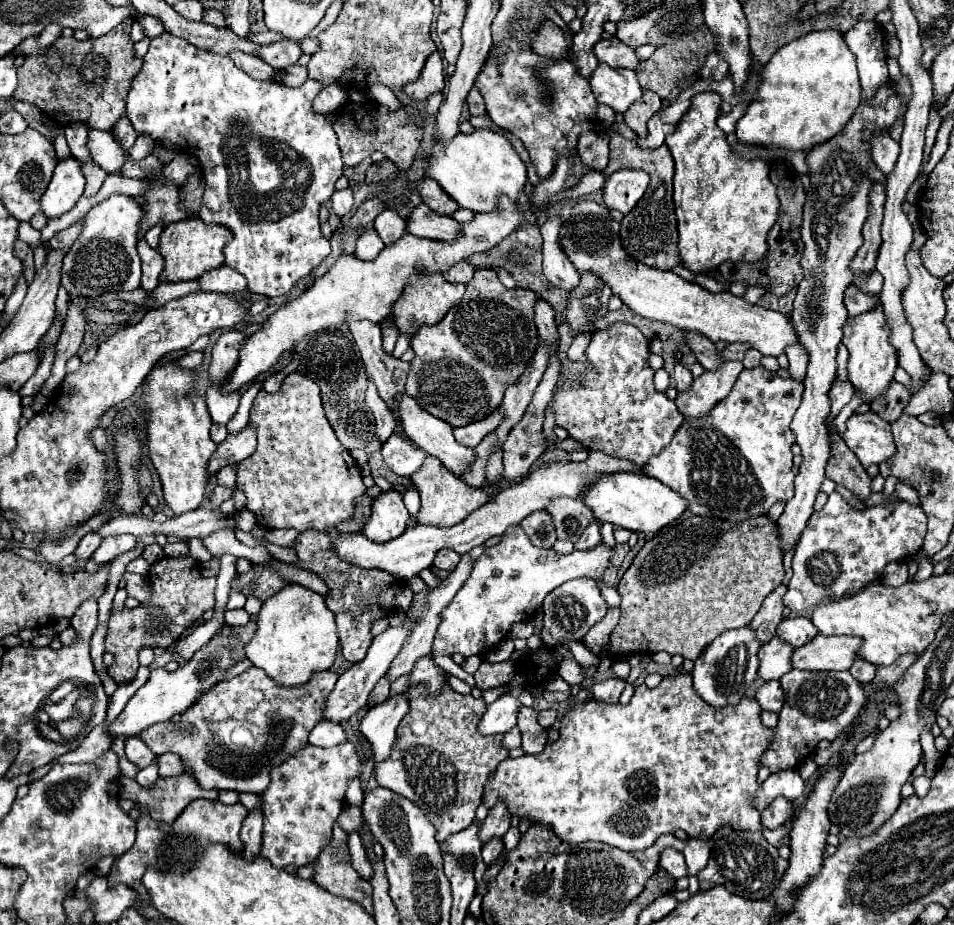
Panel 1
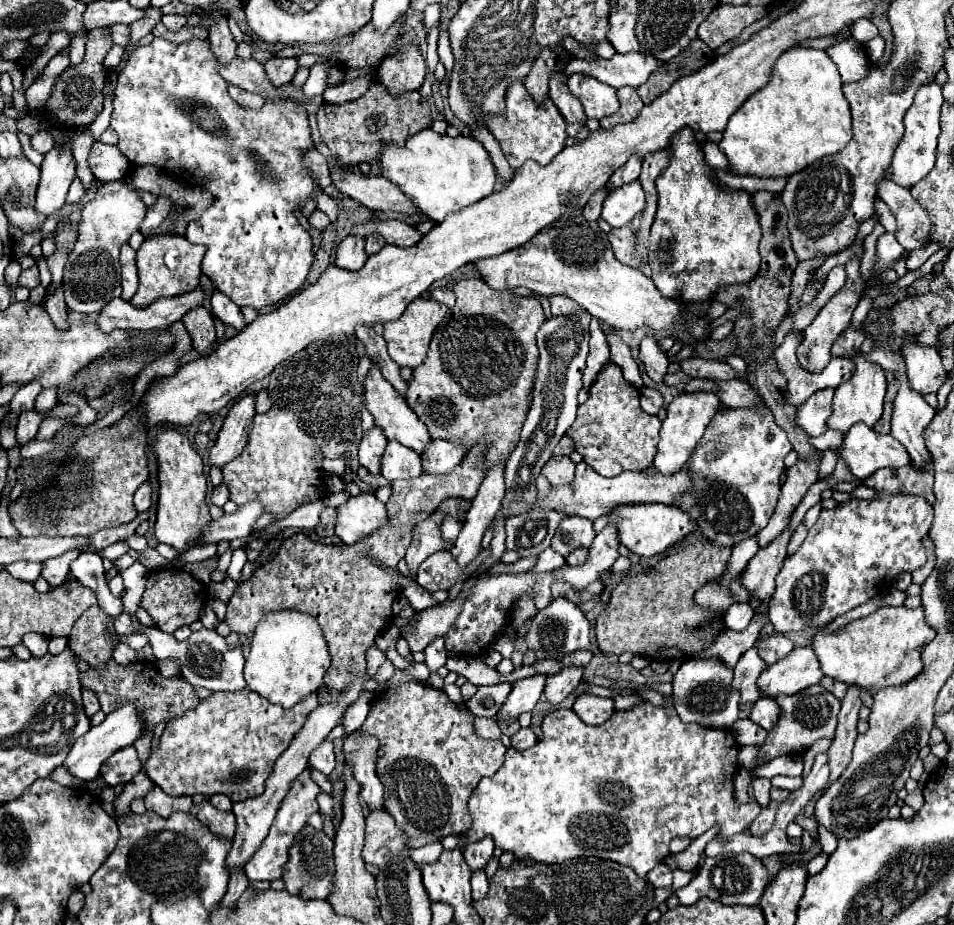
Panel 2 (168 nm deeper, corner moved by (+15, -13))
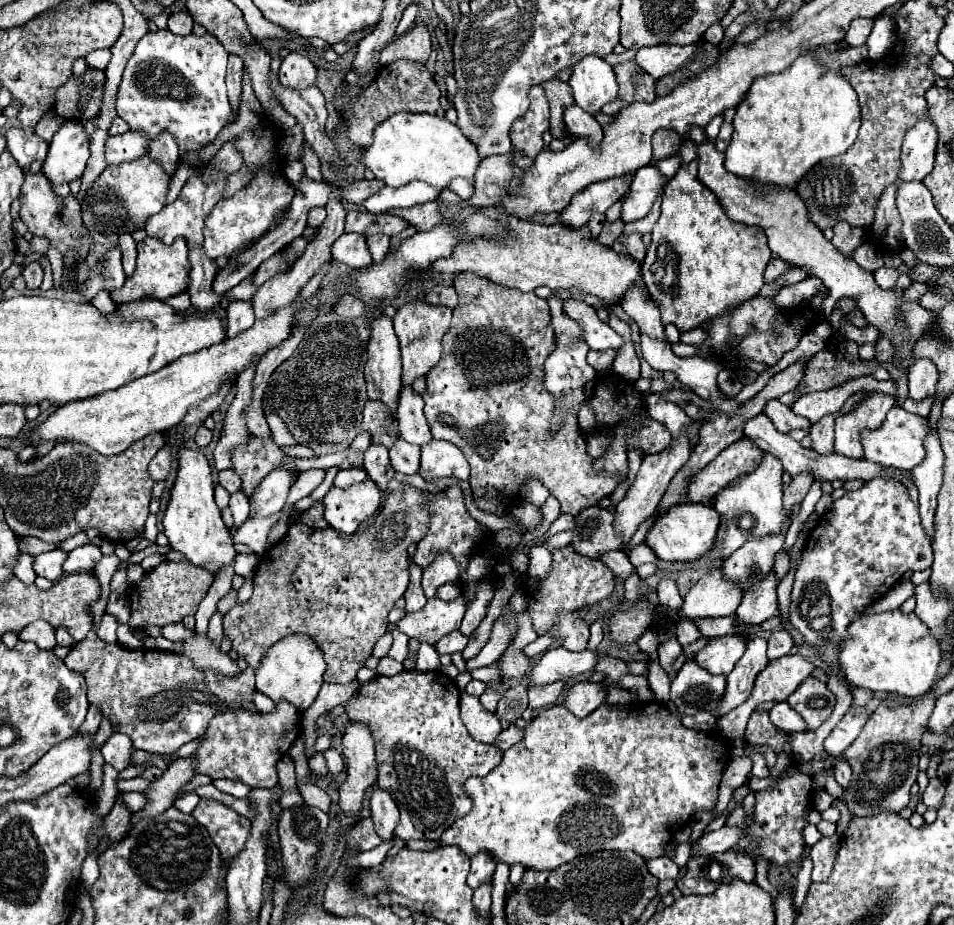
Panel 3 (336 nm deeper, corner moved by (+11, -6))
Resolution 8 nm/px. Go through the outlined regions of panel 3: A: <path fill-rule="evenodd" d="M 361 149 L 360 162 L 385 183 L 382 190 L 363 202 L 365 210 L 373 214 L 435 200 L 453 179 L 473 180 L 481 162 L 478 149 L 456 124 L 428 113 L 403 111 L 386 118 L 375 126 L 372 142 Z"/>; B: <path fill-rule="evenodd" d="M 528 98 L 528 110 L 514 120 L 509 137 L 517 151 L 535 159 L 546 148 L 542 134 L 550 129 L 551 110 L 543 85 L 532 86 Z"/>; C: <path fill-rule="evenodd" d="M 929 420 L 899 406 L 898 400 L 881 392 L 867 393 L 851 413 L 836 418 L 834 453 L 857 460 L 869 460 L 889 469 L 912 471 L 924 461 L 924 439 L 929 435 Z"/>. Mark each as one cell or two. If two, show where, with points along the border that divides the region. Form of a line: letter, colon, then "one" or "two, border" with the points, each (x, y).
A: two, border (385, 185), (397, 187), (408, 181), (420, 180), (435, 185), (441, 190)
B: one
C: two, border (897, 404), (887, 412), (881, 426), (877, 429), (865, 430), (860, 435), (864, 458)

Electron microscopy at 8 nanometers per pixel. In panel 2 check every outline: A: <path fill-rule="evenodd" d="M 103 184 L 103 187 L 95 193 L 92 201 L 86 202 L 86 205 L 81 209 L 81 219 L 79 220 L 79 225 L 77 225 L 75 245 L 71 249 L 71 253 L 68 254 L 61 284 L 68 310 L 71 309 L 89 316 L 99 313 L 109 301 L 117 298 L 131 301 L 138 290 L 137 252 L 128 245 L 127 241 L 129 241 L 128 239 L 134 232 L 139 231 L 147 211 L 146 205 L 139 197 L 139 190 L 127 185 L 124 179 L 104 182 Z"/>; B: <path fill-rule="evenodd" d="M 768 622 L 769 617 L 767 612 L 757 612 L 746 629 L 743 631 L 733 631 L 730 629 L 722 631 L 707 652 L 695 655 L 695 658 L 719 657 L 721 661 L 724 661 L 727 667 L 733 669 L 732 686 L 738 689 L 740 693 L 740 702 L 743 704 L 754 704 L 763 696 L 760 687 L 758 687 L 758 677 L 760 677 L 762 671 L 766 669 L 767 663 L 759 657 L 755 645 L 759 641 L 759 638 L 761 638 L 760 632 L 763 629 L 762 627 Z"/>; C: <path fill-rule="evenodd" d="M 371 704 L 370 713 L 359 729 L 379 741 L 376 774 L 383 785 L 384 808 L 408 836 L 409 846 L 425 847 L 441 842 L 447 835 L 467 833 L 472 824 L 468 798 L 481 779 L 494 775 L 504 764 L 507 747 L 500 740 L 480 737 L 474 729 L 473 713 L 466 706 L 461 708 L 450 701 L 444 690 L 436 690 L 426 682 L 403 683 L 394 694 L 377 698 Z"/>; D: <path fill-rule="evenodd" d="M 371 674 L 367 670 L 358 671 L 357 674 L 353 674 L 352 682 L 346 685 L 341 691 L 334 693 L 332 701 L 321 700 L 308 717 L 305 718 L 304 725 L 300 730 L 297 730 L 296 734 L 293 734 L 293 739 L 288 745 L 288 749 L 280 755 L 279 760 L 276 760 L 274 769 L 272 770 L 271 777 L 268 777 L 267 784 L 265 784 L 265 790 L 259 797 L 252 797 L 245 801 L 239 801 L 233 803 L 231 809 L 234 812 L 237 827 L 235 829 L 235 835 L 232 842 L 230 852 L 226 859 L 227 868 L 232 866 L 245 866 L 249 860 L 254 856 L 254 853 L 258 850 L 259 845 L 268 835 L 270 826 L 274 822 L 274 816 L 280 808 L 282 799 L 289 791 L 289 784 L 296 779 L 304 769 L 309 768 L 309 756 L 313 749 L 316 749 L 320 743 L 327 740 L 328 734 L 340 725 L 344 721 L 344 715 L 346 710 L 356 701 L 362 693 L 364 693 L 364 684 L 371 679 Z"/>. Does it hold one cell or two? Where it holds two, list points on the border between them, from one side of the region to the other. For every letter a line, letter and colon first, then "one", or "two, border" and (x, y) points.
A: two, border (126, 241), (120, 248), (118, 258), (122, 288), (121, 297)
B: two, border (754, 646), (749, 648), (738, 659), (733, 666), (733, 670)
C: one
D: one

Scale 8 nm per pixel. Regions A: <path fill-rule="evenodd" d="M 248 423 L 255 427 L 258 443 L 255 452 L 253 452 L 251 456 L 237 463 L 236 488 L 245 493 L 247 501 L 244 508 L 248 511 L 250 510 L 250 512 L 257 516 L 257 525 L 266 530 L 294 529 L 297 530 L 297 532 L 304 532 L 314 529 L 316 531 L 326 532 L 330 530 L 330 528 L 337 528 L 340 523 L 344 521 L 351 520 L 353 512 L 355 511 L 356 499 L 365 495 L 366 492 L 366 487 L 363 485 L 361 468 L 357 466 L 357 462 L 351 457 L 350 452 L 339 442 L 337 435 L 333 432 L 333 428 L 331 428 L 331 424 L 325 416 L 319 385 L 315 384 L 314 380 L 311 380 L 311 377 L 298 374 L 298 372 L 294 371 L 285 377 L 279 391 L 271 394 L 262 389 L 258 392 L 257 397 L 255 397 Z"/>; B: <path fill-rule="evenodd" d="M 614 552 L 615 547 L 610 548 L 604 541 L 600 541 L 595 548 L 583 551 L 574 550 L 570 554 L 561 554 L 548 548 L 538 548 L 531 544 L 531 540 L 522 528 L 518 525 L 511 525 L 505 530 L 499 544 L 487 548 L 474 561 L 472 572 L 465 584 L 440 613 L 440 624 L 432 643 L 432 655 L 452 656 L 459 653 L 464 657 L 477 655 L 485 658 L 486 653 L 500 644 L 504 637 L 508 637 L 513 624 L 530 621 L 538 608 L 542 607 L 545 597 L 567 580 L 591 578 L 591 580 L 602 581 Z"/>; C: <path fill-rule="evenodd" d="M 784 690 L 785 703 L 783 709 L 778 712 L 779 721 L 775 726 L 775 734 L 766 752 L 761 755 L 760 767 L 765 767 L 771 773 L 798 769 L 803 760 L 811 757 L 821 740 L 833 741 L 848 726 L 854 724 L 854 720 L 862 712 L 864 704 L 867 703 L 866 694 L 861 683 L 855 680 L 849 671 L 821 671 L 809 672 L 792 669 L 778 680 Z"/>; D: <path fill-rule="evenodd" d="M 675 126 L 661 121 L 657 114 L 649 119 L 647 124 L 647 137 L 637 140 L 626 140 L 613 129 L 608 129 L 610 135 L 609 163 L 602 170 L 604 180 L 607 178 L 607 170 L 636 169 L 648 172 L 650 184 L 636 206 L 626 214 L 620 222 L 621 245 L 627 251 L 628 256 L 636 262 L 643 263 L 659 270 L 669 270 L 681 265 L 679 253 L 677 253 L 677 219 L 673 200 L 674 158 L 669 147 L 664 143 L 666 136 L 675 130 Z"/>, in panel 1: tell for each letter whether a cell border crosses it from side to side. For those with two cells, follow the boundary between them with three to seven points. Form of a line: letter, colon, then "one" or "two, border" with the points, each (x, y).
A: one
B: one
C: one
D: two, border (636, 140), (636, 143), (645, 149), (654, 149), (663, 144)

